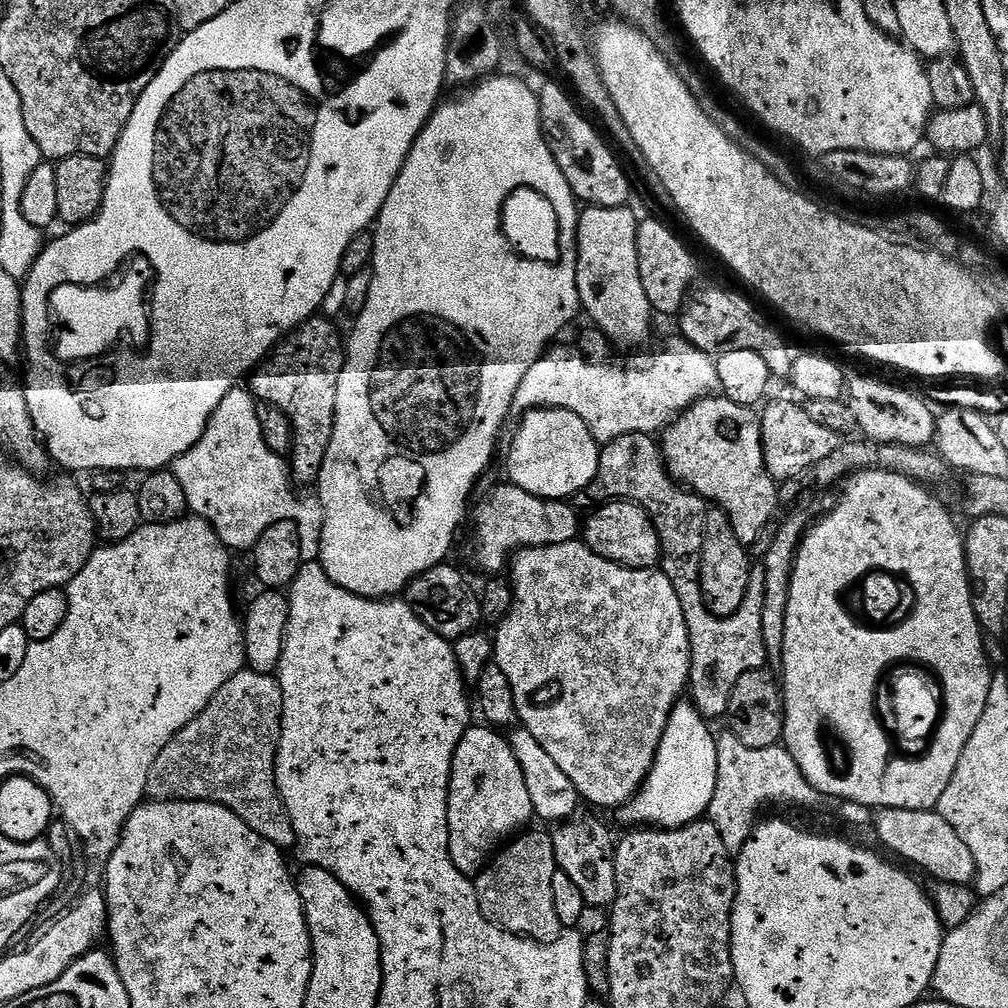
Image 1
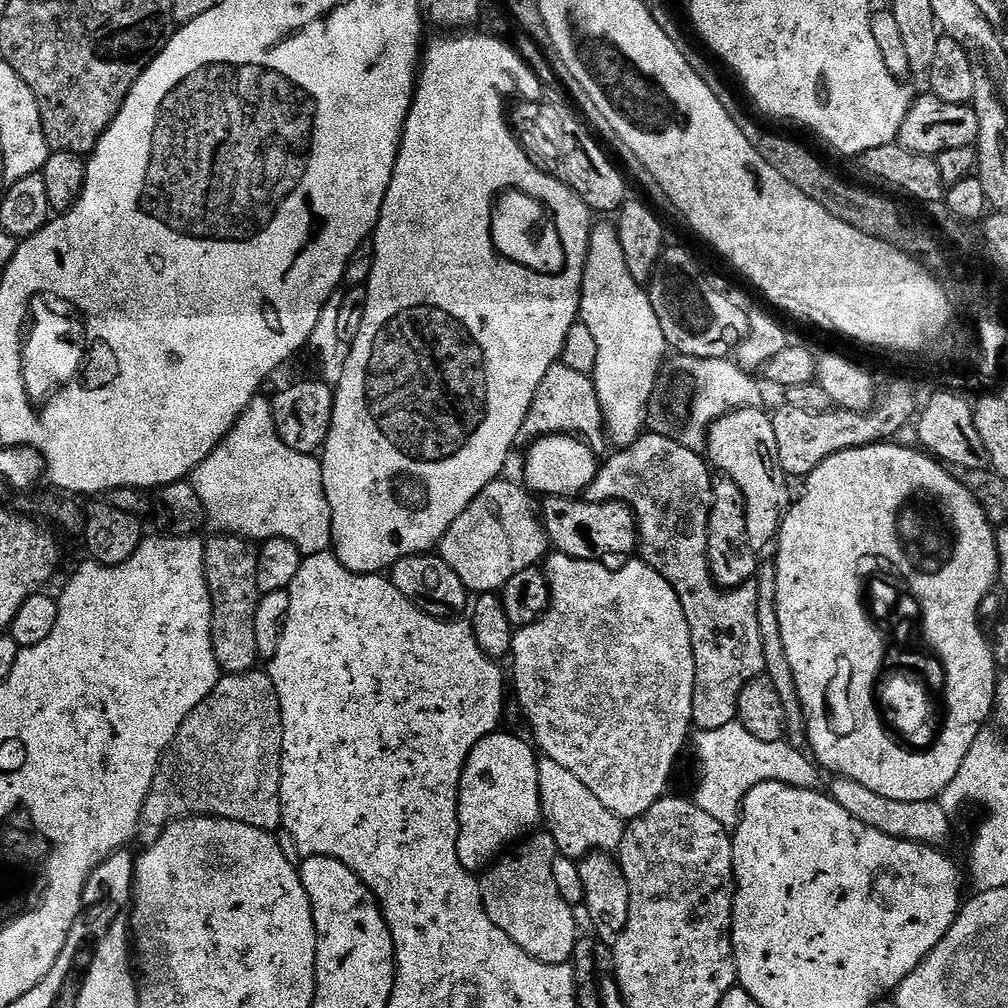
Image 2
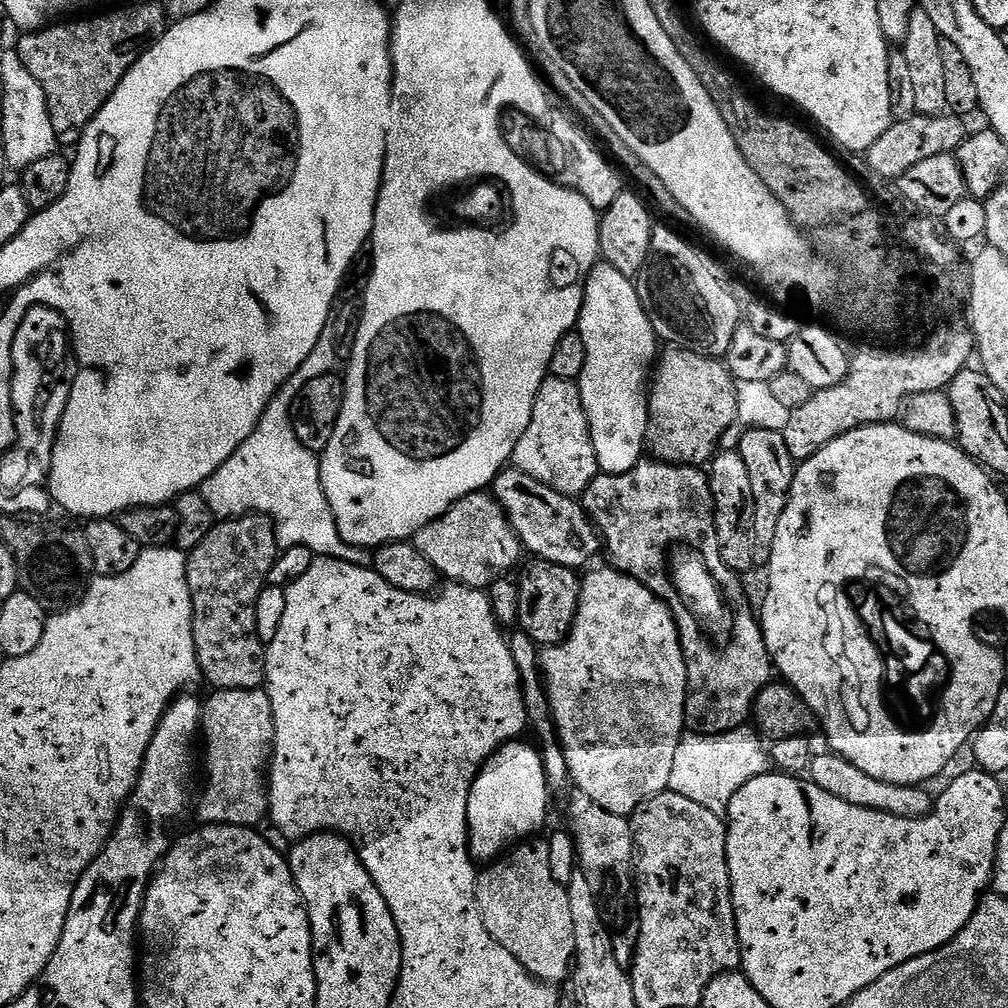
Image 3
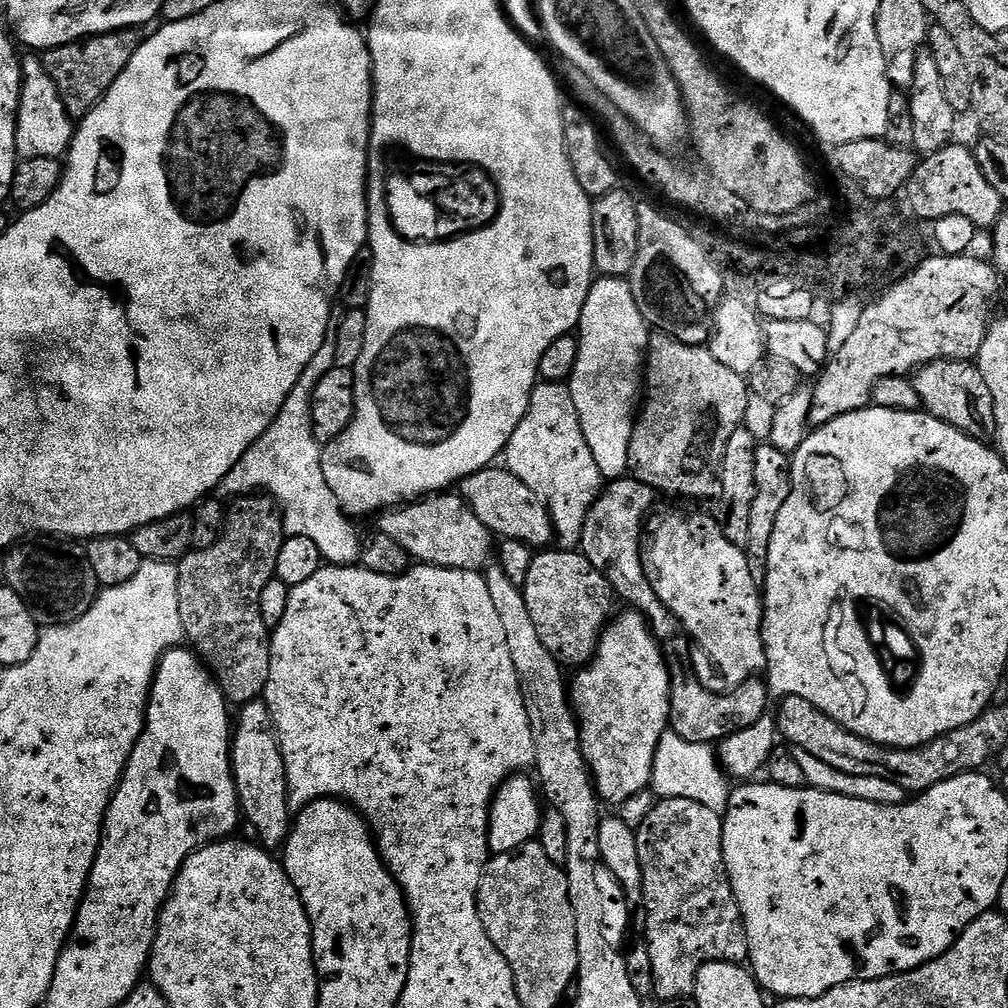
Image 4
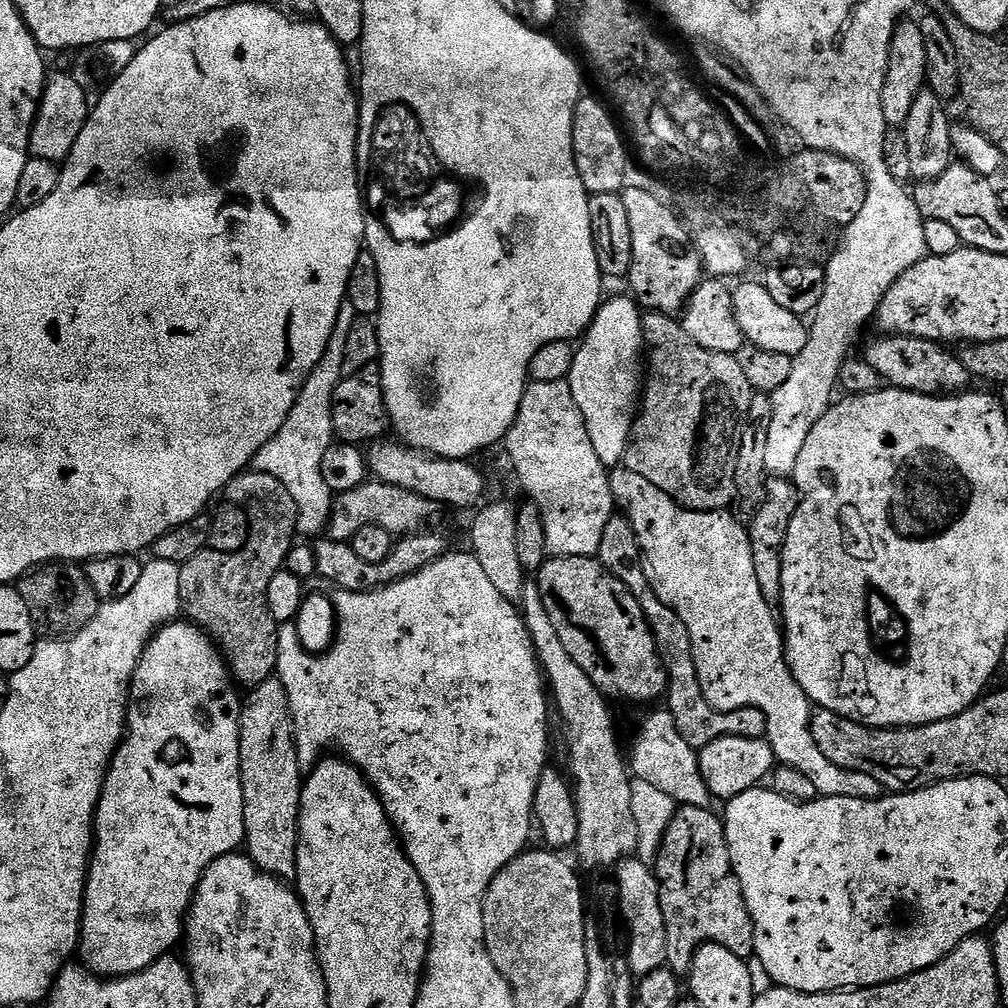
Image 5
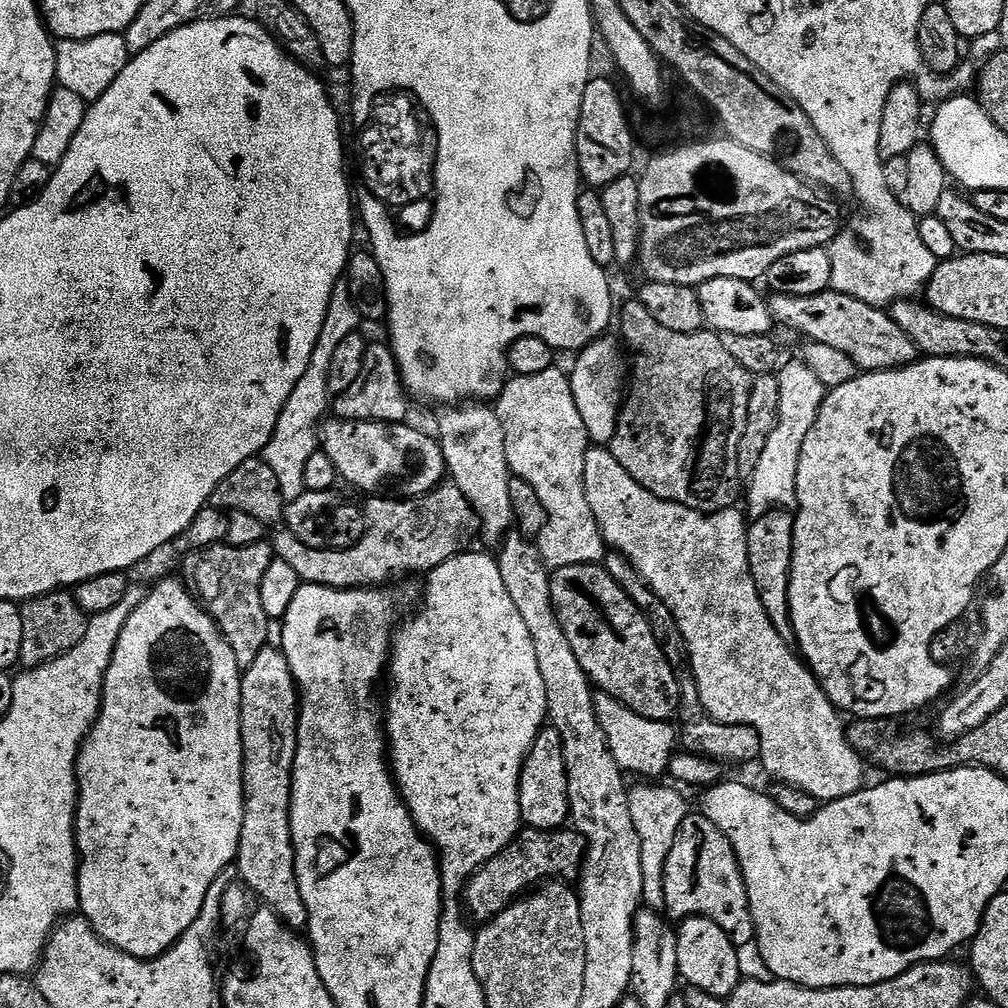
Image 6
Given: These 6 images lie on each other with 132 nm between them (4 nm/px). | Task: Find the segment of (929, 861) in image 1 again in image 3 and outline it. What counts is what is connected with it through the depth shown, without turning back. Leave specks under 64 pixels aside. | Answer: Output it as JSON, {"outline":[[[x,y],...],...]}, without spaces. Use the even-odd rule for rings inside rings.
{"outline":[[[827,754],[828,756],[813,755],[812,767],[810,769],[810,779],[813,784],[817,784],[822,790],[826,790],[826,794],[834,794],[834,798],[842,798],[842,802],[850,802],[850,806],[862,806],[870,810],[878,810],[879,812],[889,812],[895,816],[925,816],[930,814],[934,807],[933,793],[928,793],[927,787],[911,784],[910,786],[894,786],[890,782],[878,782],[878,778],[870,778],[870,774],[862,774],[862,770],[858,770],[858,766],[854,766],[850,762],[846,762],[842,757],[835,754]]]}

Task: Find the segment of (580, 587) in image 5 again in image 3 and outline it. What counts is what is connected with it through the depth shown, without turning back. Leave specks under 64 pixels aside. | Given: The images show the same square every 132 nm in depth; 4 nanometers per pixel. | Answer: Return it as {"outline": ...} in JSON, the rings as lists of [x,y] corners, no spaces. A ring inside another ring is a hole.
{"outline":[[[535,558],[529,561],[529,564],[525,563],[518,572],[519,631],[526,633],[538,646],[560,644],[567,637],[572,620],[576,616],[576,603],[580,601],[581,577],[575,568],[558,566],[554,562]]]}

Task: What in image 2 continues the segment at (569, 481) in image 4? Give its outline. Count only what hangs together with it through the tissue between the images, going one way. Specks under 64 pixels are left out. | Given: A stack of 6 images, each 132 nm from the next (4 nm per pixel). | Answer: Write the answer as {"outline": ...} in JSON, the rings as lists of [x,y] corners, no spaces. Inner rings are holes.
{"outline":[[[559,362],[546,370],[546,378],[542,378],[542,386],[538,386],[534,402],[530,402],[526,422],[522,422],[522,430],[518,430],[516,444],[530,446],[543,436],[574,436],[583,440],[593,452],[603,453],[606,429],[602,396],[591,376],[577,374],[575,370],[570,370],[570,366]]]}

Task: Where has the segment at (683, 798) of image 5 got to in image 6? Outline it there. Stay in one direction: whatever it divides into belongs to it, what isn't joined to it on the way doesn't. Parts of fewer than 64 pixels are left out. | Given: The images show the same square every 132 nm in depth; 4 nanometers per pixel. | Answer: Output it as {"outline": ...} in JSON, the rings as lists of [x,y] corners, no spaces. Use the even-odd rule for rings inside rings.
{"outline":[[[597,691],[595,697],[598,722],[606,734],[610,754],[614,754],[614,762],[618,762],[621,772],[637,772],[640,778],[664,776],[669,771],[673,756],[678,752],[678,732],[672,729],[673,725],[667,720],[642,718],[642,714],[634,714],[634,710],[605,692]]]}

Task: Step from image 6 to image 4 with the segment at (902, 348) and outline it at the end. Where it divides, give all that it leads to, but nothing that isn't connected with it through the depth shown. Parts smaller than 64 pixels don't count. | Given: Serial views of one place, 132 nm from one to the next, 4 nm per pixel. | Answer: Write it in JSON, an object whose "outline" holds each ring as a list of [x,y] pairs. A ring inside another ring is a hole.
{"outline":[[[935,360],[924,364],[911,377],[914,390],[918,392],[920,408],[934,418],[962,430],[975,440],[987,441],[990,436],[990,414],[994,402],[986,378],[982,378],[975,363],[966,360]]]}

